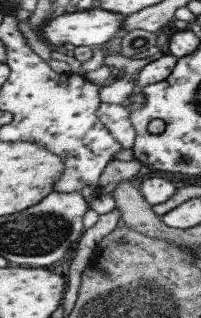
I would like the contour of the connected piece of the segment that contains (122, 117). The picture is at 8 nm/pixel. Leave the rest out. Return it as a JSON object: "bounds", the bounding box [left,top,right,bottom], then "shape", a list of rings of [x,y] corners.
{"bounds":[95,103,135,149],"shape":[[[99,103],[95,114],[122,149],[131,149],[135,130],[129,119],[130,111],[125,105]]]}

